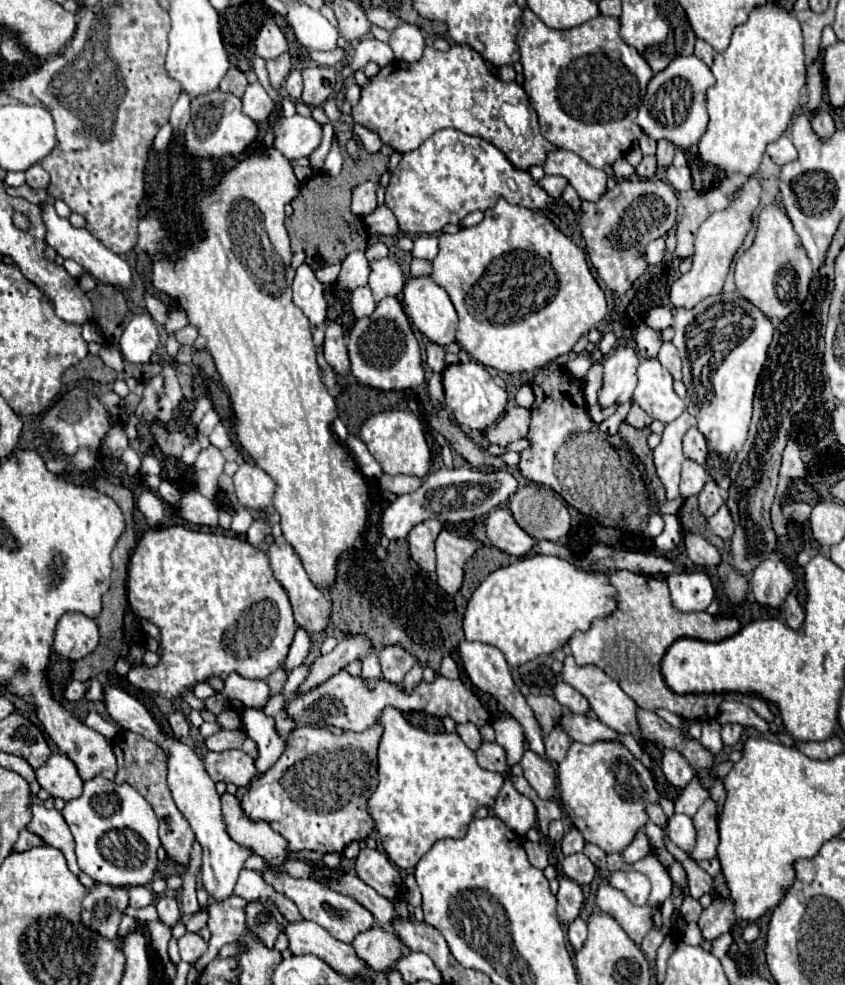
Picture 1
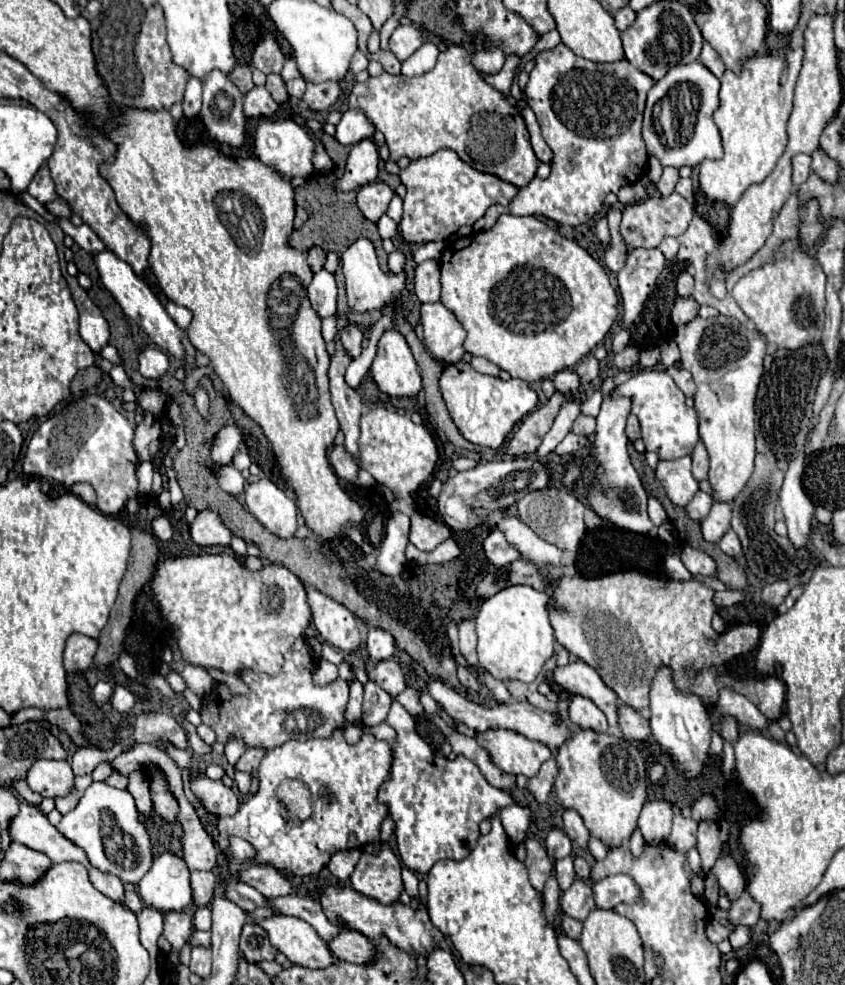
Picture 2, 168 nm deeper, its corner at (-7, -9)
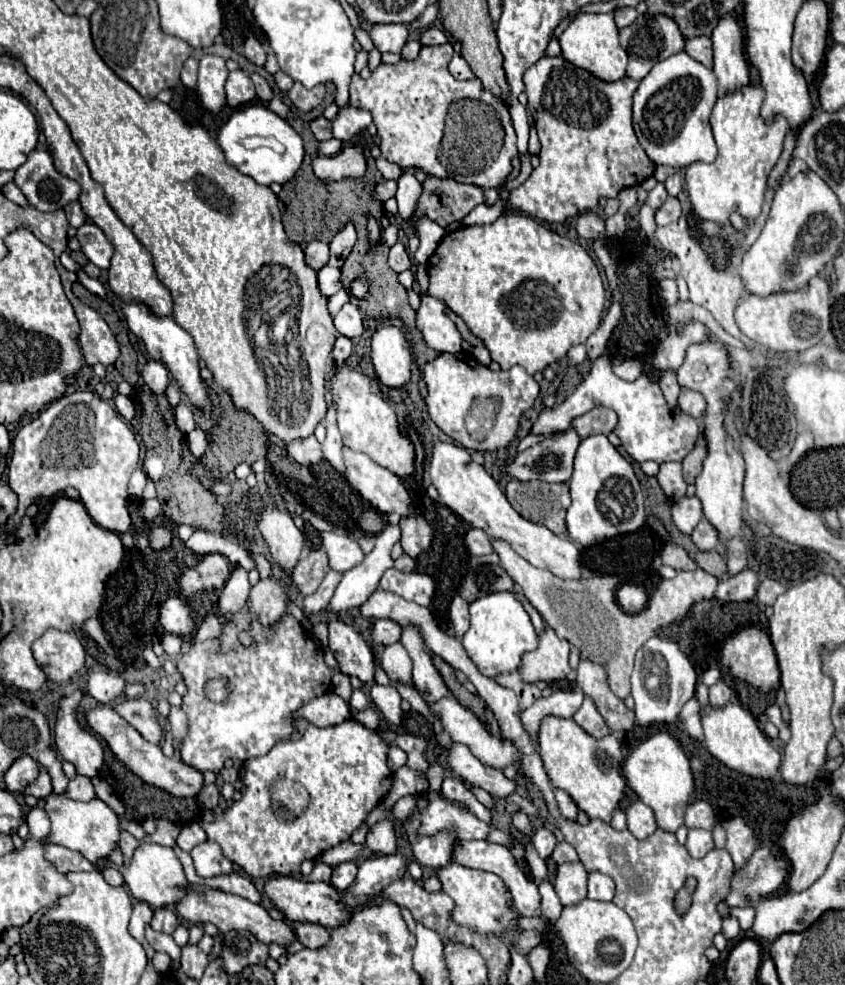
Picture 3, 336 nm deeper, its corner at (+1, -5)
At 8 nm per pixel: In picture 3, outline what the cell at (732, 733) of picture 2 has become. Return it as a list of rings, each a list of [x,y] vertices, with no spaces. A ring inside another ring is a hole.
[[[723,680],[709,686],[709,702],[711,702],[711,706],[725,706],[731,700],[731,694],[733,694],[733,690]]]

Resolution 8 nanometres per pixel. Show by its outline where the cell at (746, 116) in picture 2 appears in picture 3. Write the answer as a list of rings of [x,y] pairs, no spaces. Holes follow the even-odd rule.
[[[743,86],[739,92],[719,98],[711,114],[711,126],[719,146],[719,156],[711,164],[693,162],[691,166],[687,166],[685,184],[693,212],[701,220],[721,224],[719,236],[727,242],[735,242],[747,236],[745,230],[737,230],[731,226],[729,216],[733,212],[739,212],[747,226],[751,226],[755,218],[761,214],[767,178],[783,152],[783,140],[789,130],[785,118],[781,116],[777,116],[773,124],[765,124],[761,120],[759,110],[763,98],[765,92],[761,86]]]

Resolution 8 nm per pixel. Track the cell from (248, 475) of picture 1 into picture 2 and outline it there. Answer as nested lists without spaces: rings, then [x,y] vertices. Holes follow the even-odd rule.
[[[261,478],[245,488],[245,504],[269,532],[291,538],[297,530],[295,502],[269,478]]]

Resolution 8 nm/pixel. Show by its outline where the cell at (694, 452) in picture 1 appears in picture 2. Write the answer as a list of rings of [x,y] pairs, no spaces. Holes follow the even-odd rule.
[[[699,442],[693,452],[691,452],[691,458],[693,458],[693,476],[697,482],[701,480],[707,480],[707,472],[709,472],[709,456],[707,456],[707,450],[703,446],[703,442]]]

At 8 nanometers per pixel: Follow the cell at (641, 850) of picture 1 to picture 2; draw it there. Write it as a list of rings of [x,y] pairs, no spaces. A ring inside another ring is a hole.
[[[635,830],[633,832],[633,836],[631,836],[631,840],[629,840],[629,850],[631,850],[631,854],[635,856],[635,858],[639,858],[641,854],[643,854],[643,850],[645,850],[645,840],[643,840],[643,836],[641,836],[641,832],[639,830]]]

